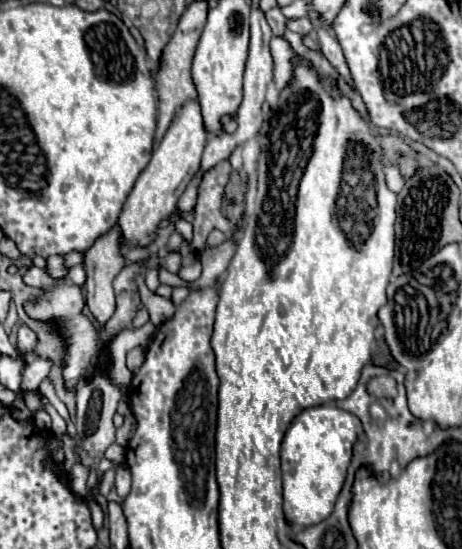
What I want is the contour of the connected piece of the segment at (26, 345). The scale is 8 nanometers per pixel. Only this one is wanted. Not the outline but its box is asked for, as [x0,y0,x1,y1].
[17,326,37,352]

